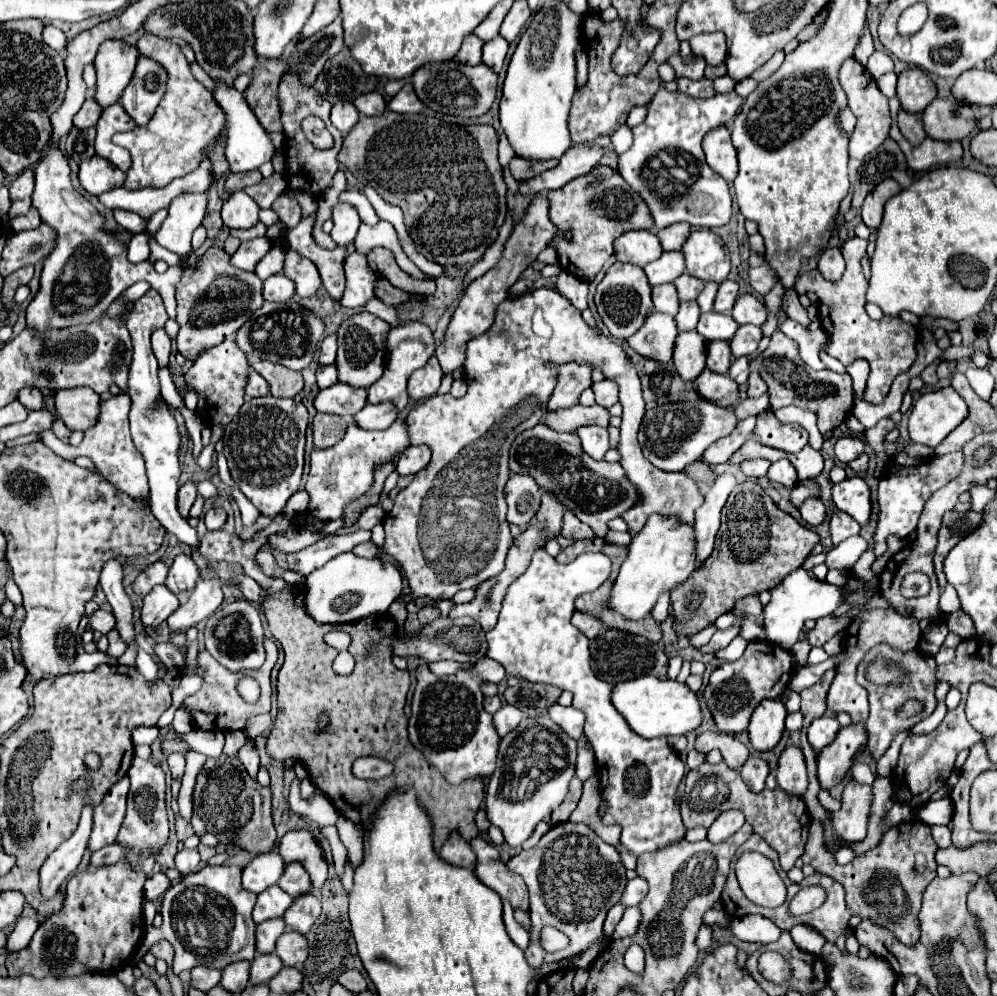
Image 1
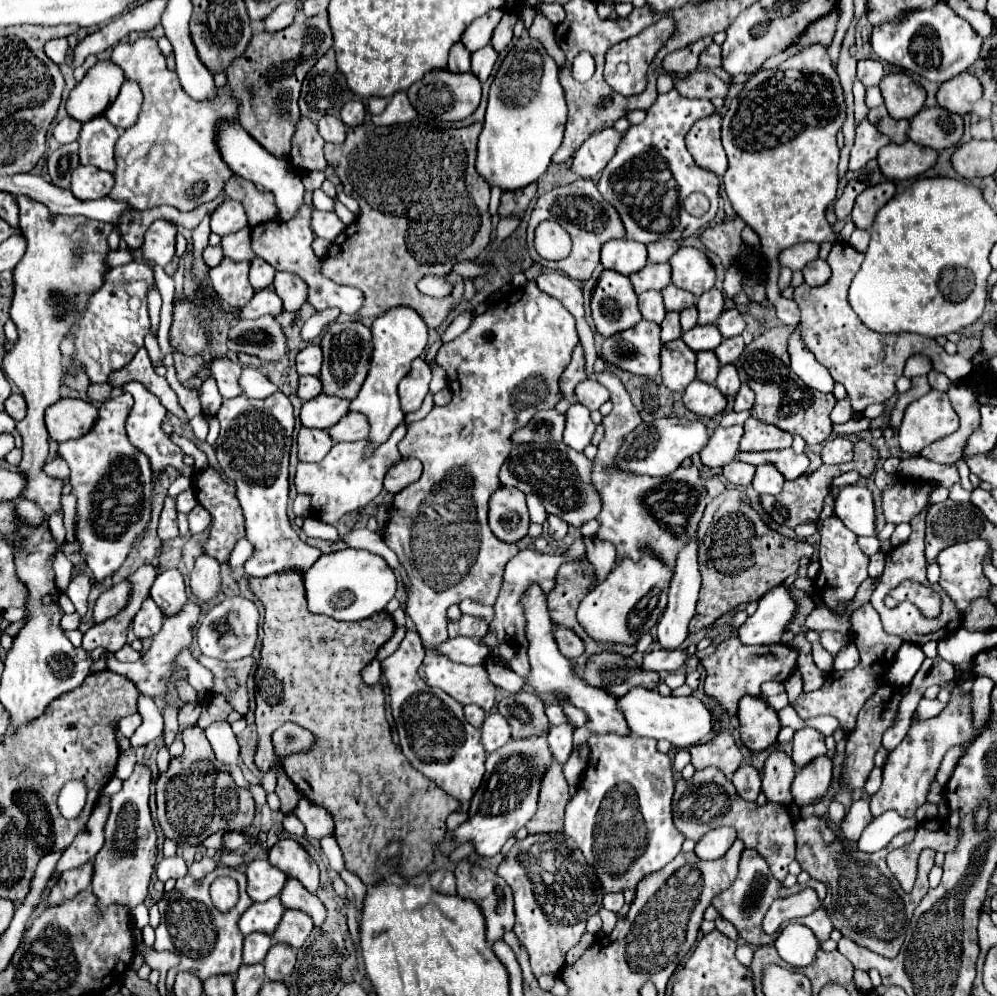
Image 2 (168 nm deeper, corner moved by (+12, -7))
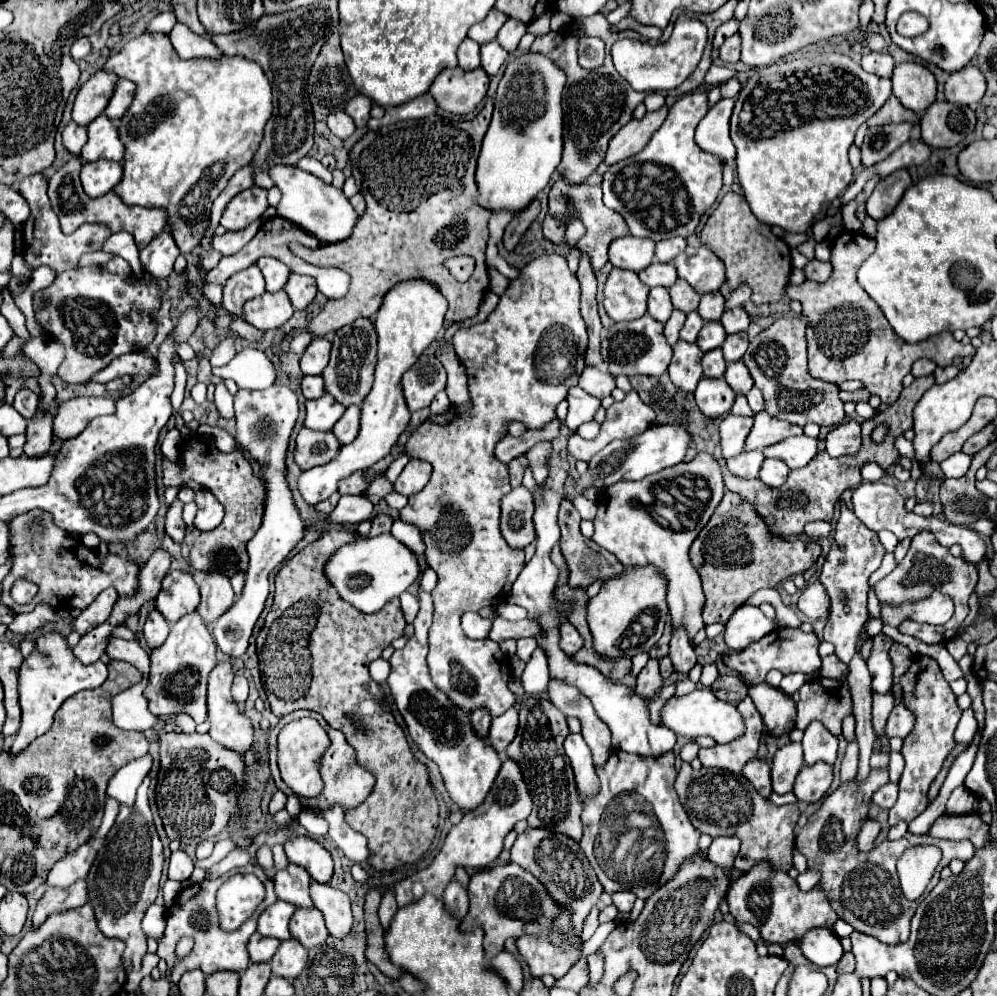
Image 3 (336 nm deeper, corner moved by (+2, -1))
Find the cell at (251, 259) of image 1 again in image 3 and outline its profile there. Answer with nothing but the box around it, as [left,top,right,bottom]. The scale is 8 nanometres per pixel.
[223,265,265,315]

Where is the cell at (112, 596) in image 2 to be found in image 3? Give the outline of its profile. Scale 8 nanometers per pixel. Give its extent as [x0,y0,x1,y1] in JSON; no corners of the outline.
[73,587,119,635]

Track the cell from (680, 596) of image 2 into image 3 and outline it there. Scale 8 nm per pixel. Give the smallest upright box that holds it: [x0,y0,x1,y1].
[669,627,697,673]

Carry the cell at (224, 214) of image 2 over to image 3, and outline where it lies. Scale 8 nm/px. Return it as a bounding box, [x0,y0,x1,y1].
[221,187,267,231]

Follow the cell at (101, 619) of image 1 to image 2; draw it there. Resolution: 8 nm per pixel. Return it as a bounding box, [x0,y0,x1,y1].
[67,571,91,617]

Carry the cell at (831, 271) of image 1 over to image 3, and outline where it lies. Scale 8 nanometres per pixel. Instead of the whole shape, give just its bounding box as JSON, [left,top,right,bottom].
[803,259,833,283]

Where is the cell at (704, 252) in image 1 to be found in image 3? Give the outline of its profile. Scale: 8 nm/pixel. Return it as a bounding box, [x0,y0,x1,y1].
[675,245,725,295]

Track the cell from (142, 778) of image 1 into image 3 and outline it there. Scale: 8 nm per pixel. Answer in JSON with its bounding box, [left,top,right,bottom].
[87,775,163,971]

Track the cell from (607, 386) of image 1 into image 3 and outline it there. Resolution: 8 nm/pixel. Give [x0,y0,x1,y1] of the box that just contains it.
[579,367,615,399]

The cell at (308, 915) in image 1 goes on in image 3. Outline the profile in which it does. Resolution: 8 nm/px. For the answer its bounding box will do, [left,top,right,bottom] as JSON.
[289,907,329,949]

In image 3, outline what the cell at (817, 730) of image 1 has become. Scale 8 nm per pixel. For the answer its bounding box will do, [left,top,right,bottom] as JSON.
[803,721,837,765]

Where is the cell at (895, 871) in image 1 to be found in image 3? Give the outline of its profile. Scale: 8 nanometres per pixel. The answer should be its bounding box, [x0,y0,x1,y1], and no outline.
[797,767,975,945]

